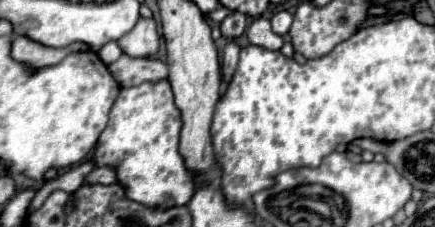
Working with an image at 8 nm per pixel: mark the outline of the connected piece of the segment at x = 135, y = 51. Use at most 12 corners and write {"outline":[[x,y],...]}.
{"outline":[[139,20],[117,40],[131,58],[153,58],[159,50],[155,20]]}

